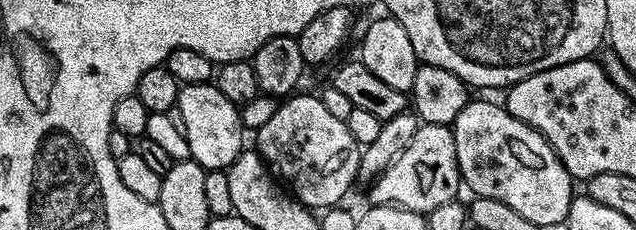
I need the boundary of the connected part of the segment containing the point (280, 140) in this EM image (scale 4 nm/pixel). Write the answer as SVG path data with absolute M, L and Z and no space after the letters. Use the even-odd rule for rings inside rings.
M318 95L298 96L285 98L276 115L256 130L256 152L303 205L314 211L325 211L337 206L341 202L338 200L356 185L362 149L356 139L352 139L346 123L336 119Z

